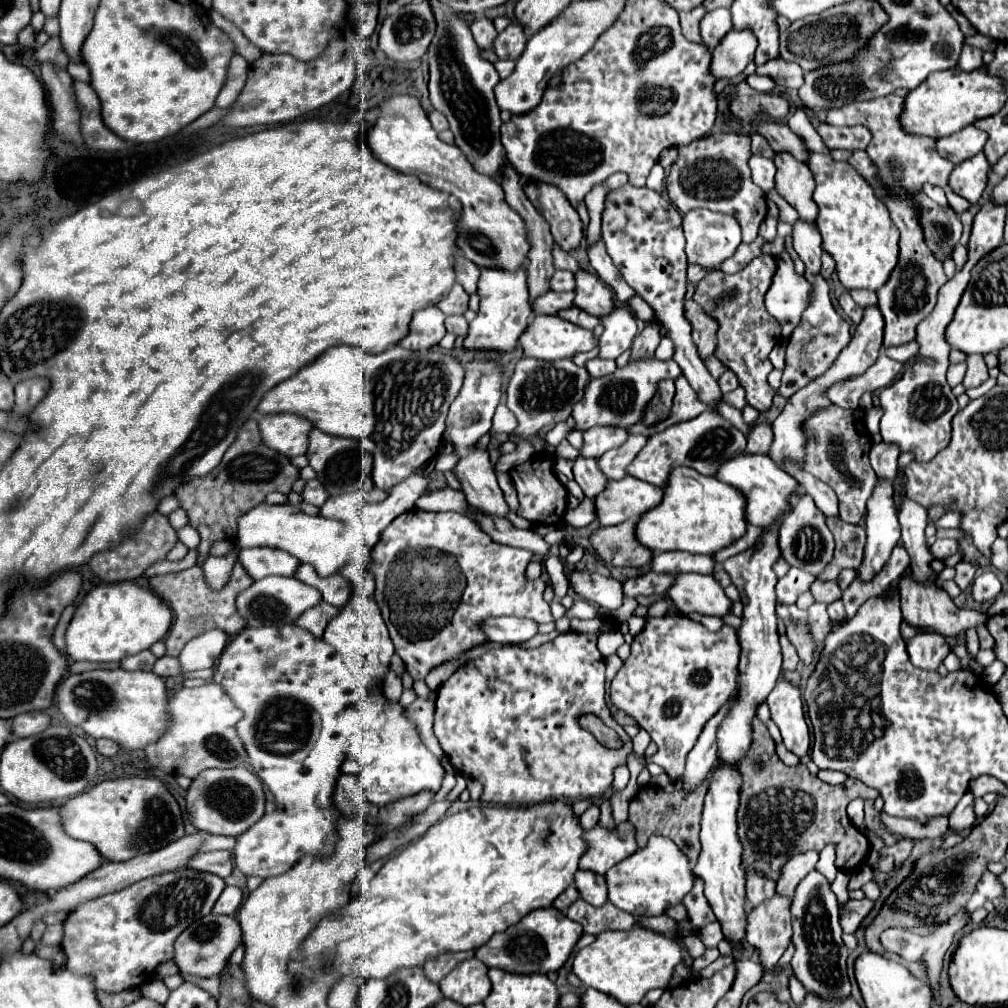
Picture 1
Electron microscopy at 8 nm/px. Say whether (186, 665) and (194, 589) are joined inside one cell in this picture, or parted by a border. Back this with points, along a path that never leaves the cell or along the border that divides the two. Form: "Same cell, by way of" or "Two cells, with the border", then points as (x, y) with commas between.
Two cells, with the border (178, 658), (180, 651), (182, 651), (188, 641), (203, 635), (206, 631), (224, 631), (225, 634), (229, 635), (230, 639)

